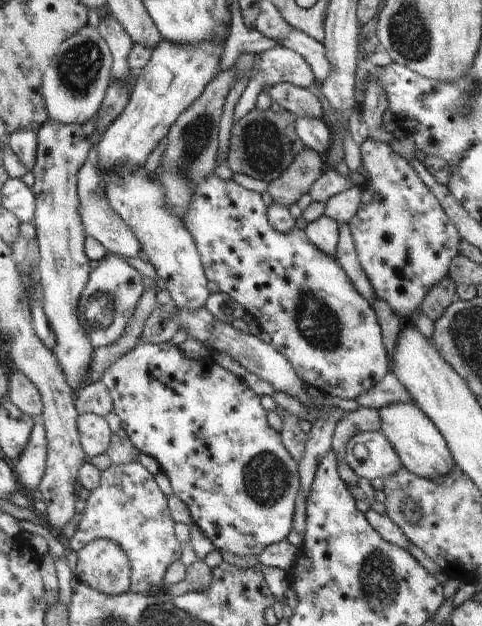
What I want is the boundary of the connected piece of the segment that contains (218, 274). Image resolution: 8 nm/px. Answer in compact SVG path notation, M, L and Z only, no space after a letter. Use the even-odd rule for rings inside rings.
M214 172L203 177L194 188L192 201L189 204L187 212L182 220L189 234L193 236L197 250L199 251L202 265L209 282L215 282L221 292L228 294L233 300L236 300L247 313L251 314L260 324L260 328L271 337L271 345L277 349L294 366L297 376L307 386L314 386L317 391L328 395L330 398L339 397L347 400L356 400L356 398L366 390L372 389L374 384L381 382L381 379L390 372L388 352L383 344L382 330L370 302L365 300L356 288L351 279L344 273L343 268L337 262L333 255L325 254L321 249L313 246L306 237L306 232L298 227L293 227L289 232L282 233L276 231L267 218L266 206L261 199L261 194L257 191L245 189L237 182L231 180L221 180Z

